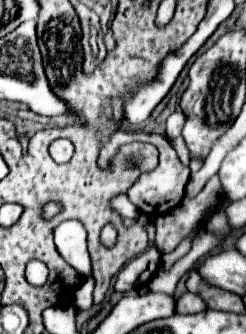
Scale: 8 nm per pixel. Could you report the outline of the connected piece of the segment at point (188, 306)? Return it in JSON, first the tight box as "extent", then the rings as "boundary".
{"extent":[175,292,205,314],"boundary":[[[185,292],[183,296],[179,296],[175,300],[175,312],[177,314],[195,314],[195,312],[201,312],[201,310],[205,310],[205,304],[197,294]]]}

